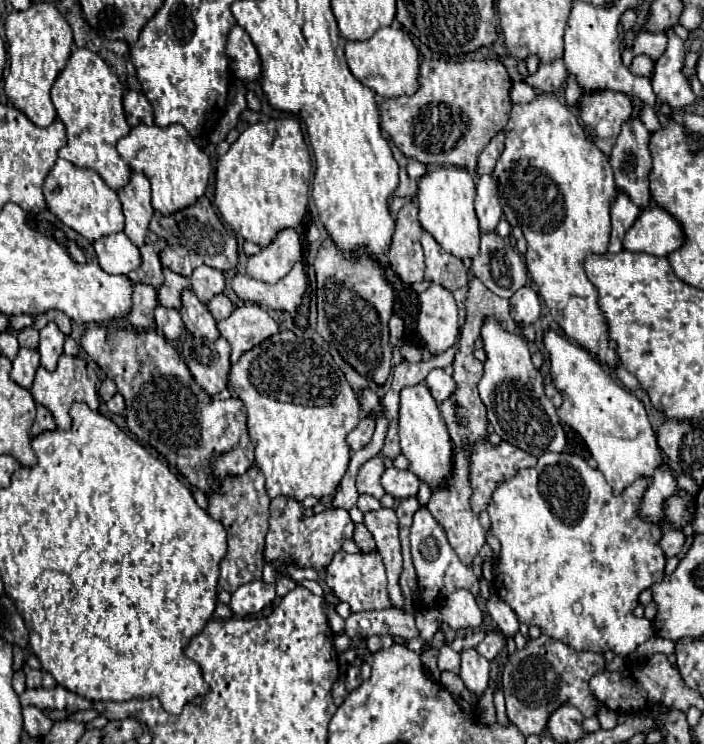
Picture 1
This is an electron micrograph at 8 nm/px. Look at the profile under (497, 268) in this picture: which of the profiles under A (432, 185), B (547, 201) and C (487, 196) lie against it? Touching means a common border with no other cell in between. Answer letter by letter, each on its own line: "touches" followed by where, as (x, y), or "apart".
A: touches (477, 249)
B: touches (525, 265)
C: touches (488, 232)

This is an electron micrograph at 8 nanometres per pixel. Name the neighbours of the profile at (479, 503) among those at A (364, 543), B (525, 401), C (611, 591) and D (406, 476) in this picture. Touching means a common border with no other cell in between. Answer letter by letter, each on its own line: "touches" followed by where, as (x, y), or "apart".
A: apart
B: touches (520, 448)
C: touches (508, 478)
D: apart

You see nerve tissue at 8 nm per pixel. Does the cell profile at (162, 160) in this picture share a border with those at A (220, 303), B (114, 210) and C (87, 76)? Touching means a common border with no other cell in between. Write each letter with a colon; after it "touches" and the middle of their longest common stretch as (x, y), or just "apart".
A: apart
B: apart
C: touches (118, 152)

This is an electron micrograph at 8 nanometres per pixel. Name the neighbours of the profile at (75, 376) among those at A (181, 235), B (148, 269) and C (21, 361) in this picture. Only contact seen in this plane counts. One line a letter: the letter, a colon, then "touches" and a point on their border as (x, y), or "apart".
A: apart
B: apart
C: touches (34, 376)

